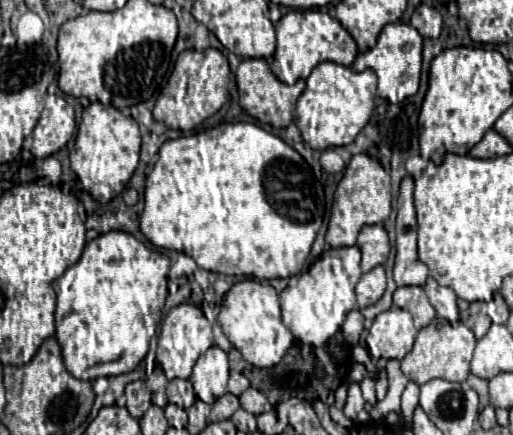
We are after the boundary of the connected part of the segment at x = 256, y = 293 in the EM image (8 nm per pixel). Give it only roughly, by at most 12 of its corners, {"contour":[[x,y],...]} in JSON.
{"contour":[[268,283],[232,285],[218,323],[256,367],[294,341]]}

